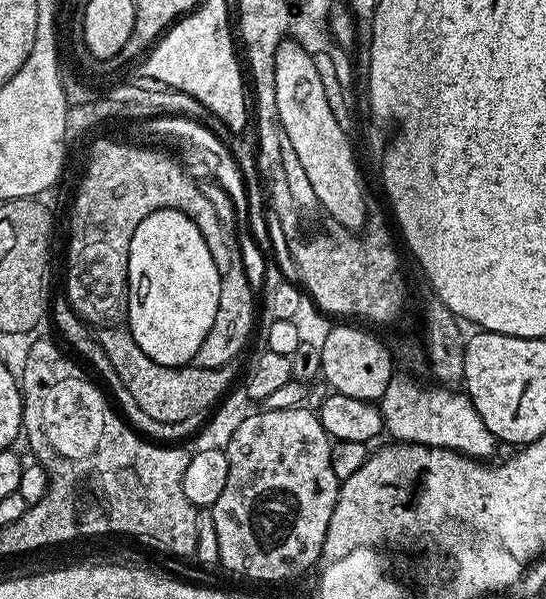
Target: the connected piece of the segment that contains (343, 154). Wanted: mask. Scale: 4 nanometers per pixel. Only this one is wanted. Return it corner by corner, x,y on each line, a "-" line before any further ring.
285,40
276,49
274,92
276,121
283,137
290,140
290,148
294,148
302,169
306,171
319,209
324,209
336,221
333,223
337,227
359,231
366,221
365,183
362,181
362,170
358,162
356,166
356,154
348,143
349,131
339,126
334,112
330,110
321,77
314,66
313,55
295,40

